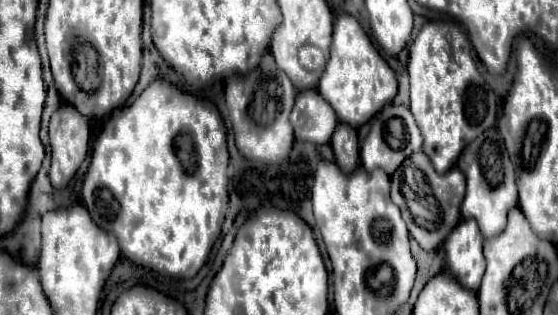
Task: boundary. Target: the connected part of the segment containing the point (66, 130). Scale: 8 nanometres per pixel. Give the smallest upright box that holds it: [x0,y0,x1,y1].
[49,105,89,189]

